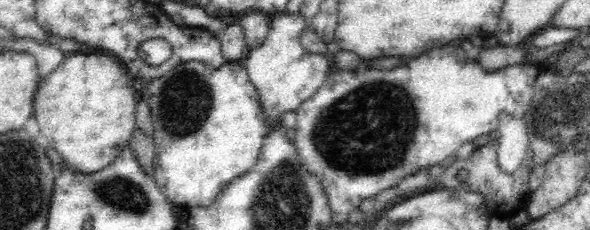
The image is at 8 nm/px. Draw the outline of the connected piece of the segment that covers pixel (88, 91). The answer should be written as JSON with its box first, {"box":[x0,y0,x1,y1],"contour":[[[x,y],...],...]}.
{"box":[35,52,136,172],"contour":[[[76,52],[65,57],[37,86],[35,114],[41,134],[73,171],[98,172],[119,156],[133,134],[136,91],[134,76],[115,57]]]}

